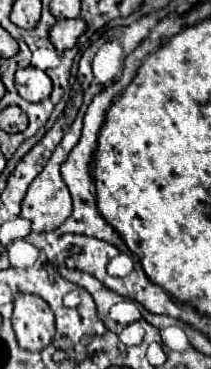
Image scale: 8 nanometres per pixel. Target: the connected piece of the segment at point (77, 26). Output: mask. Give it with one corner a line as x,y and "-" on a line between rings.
76,17
76,19
60,19
52,31
50,31
50,41
58,51
72,49
80,35
86,31
86,21

